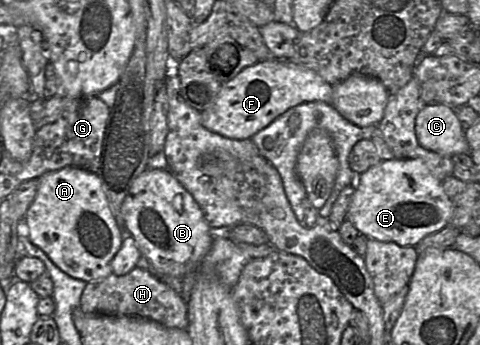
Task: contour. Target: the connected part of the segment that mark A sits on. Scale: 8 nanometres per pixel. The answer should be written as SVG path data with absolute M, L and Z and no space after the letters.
M66 166L43 174L38 178L37 194L24 220L18 222L18 236L24 227L30 241L70 277L88 283L112 273L110 262L121 247L123 232L110 210L96 173Z

